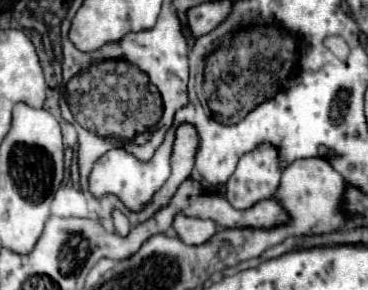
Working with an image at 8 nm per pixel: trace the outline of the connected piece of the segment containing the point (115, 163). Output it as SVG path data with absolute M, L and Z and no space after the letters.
M173 123L169 127L165 141L159 145L159 149L155 151L155 155L149 161L139 161L135 155L131 155L129 151L125 151L121 147L111 149L105 155L101 155L101 159L95 163L91 177L89 177L91 193L97 197L101 197L105 193L113 193L127 205L127 209L139 211L141 209L141 183L163 183L169 175L169 147L173 145L173 135L179 125L181 123Z

